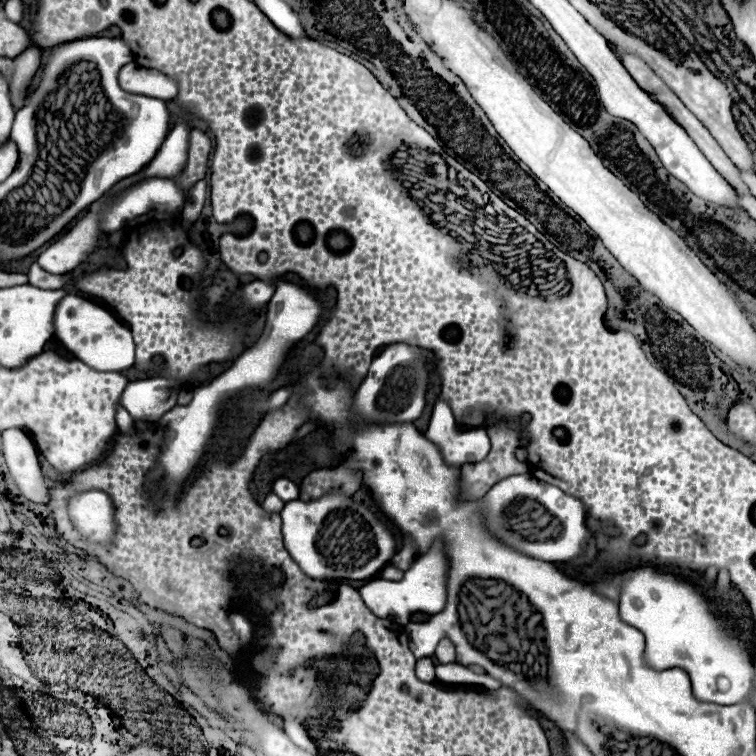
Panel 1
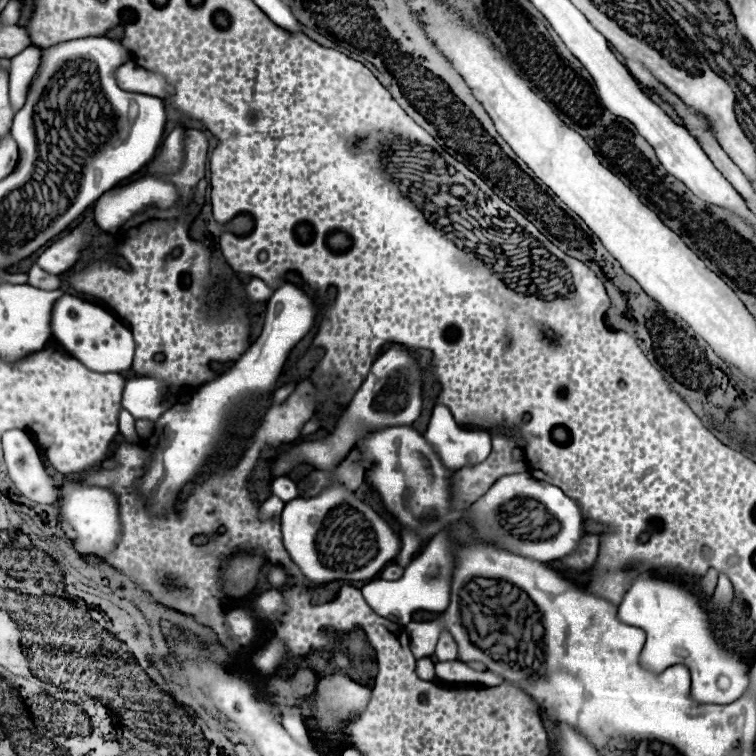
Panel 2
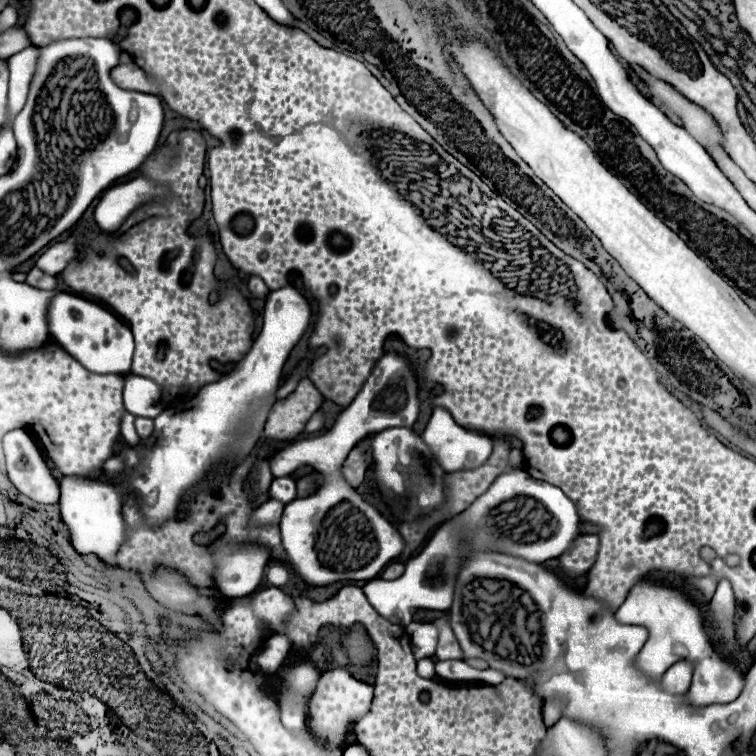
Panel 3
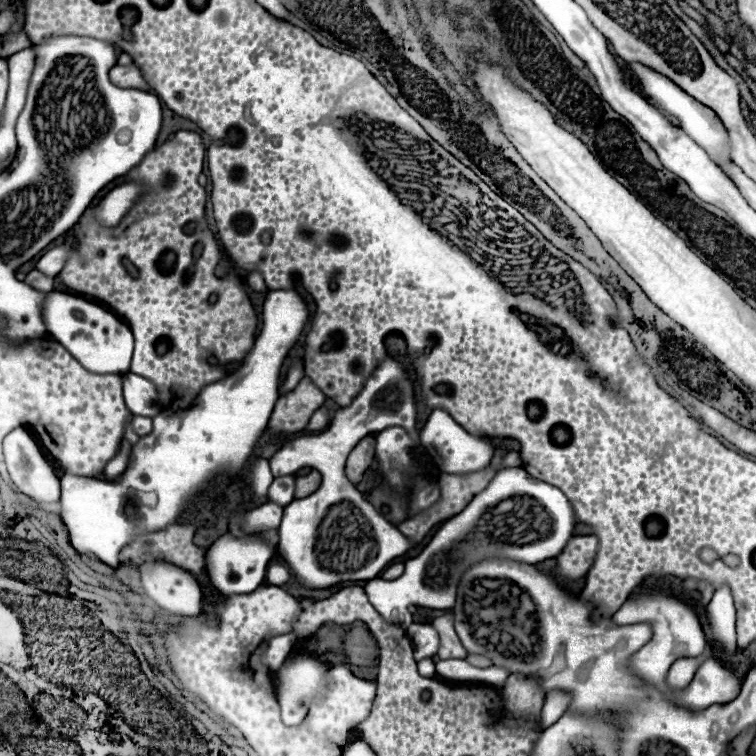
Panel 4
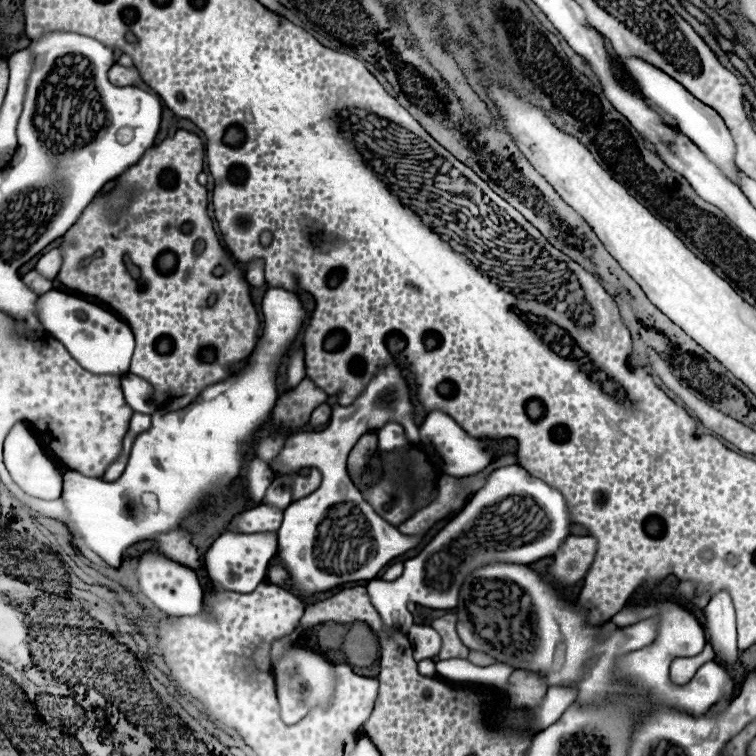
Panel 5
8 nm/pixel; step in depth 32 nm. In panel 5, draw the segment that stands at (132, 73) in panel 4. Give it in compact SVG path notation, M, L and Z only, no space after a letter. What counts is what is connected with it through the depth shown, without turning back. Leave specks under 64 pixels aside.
M114 64L108 70L108 78L116 86L138 86L142 82L142 78L140 78L140 74L138 74L138 70L134 66L124 68L124 66L118 66L118 64Z

